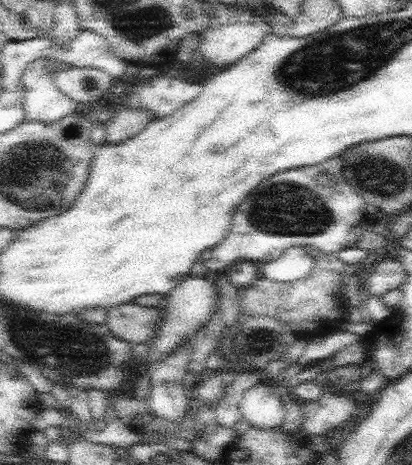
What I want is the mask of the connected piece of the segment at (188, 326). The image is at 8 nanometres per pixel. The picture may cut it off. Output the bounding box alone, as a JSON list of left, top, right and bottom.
[148,275,220,364]

